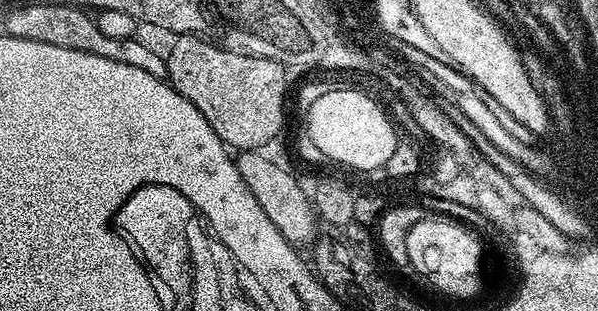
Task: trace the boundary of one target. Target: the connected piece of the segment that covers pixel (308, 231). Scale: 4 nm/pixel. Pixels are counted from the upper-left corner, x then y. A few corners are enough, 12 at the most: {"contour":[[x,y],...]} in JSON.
{"contour":[[240,152],[247,190],[296,247],[315,237],[308,190],[270,156]]}

